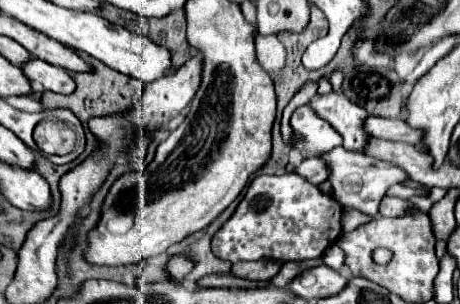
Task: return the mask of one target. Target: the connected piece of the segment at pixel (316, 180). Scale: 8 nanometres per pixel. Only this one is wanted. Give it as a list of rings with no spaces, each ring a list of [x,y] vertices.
[[[317,157],[303,159],[301,165],[295,167],[295,173],[301,175],[303,179],[309,179],[309,183],[313,183],[313,185],[319,185],[327,179],[327,165]]]

